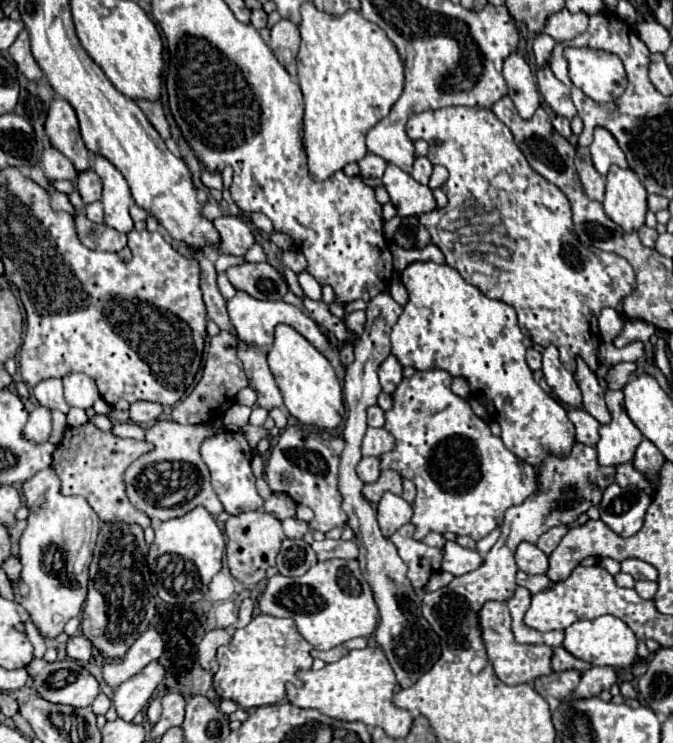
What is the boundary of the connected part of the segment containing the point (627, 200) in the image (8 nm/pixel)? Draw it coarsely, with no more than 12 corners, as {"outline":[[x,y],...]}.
{"outline":[[611,165],[605,213],[627,233],[645,223],[647,191]]}

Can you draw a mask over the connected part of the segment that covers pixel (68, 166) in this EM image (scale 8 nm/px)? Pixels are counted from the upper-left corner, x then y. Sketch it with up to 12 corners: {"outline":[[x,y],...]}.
{"outline":[[53,147],[43,151],[47,179],[73,181],[73,163]]}

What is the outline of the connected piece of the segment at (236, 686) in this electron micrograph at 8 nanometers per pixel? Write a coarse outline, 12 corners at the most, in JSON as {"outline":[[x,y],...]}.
{"outline":[[257,615],[217,649],[221,699],[275,705],[311,645]]}

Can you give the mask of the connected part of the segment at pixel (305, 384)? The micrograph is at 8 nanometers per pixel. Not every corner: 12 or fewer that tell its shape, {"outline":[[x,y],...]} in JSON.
{"outline":[[293,327],[267,353],[287,411],[335,429],[345,413],[331,363]]}

